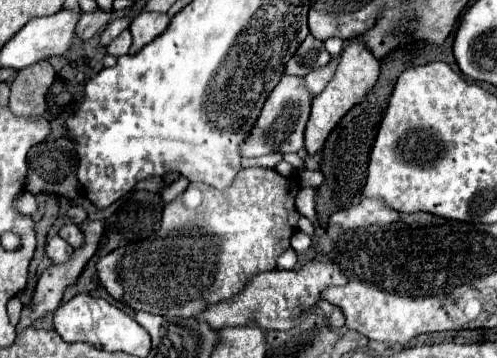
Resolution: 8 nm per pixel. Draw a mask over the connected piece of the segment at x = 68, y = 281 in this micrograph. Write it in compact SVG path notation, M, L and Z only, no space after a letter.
M84 221L84 223L80 225L80 229L82 229L84 235L86 235L86 243L84 243L84 247L74 251L74 257L70 257L70 265L52 265L52 267L48 267L48 269L40 275L38 285L36 285L34 295L32 295L32 303L26 305L26 307L22 309L22 317L20 317L20 323L18 323L18 327L16 327L16 333L20 333L22 329L30 327L36 319L44 317L48 311L54 311L54 309L60 305L66 287L70 287L72 283L76 283L76 279L80 277L84 265L86 265L86 263L90 261L90 257L94 255L96 247L98 247L98 241L100 241L100 237L102 237L102 221Z

